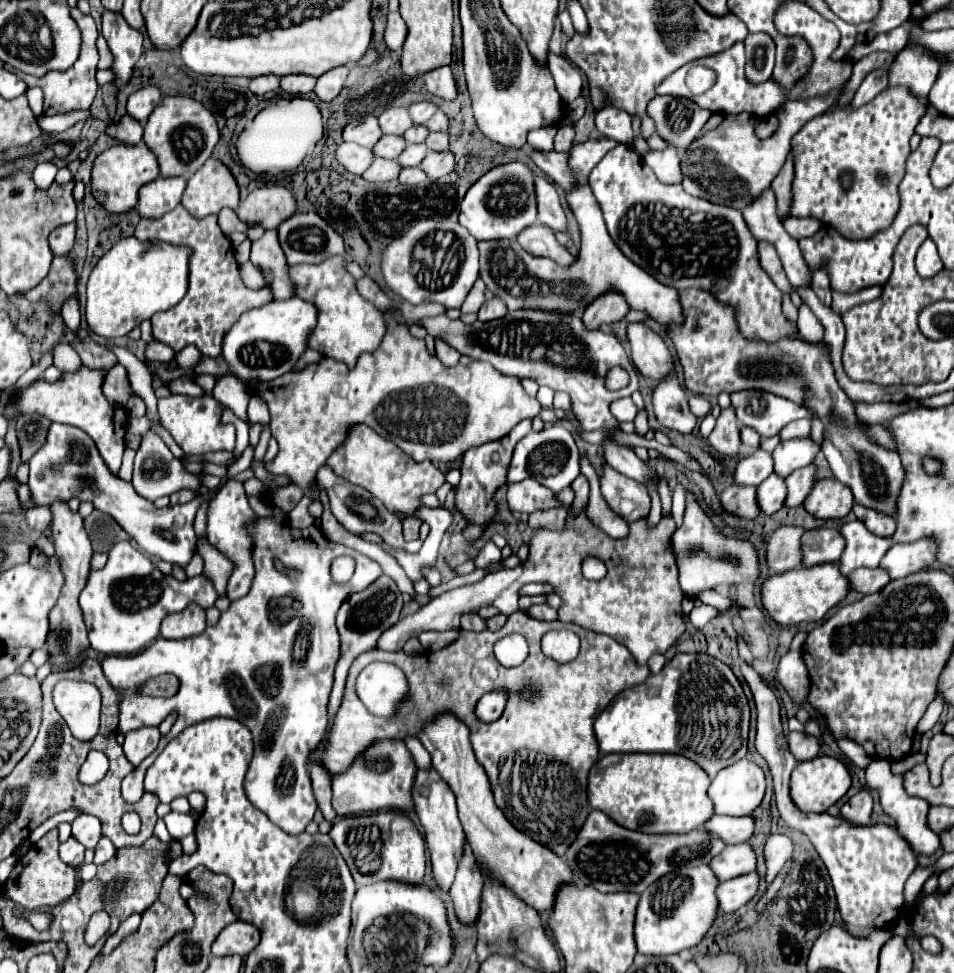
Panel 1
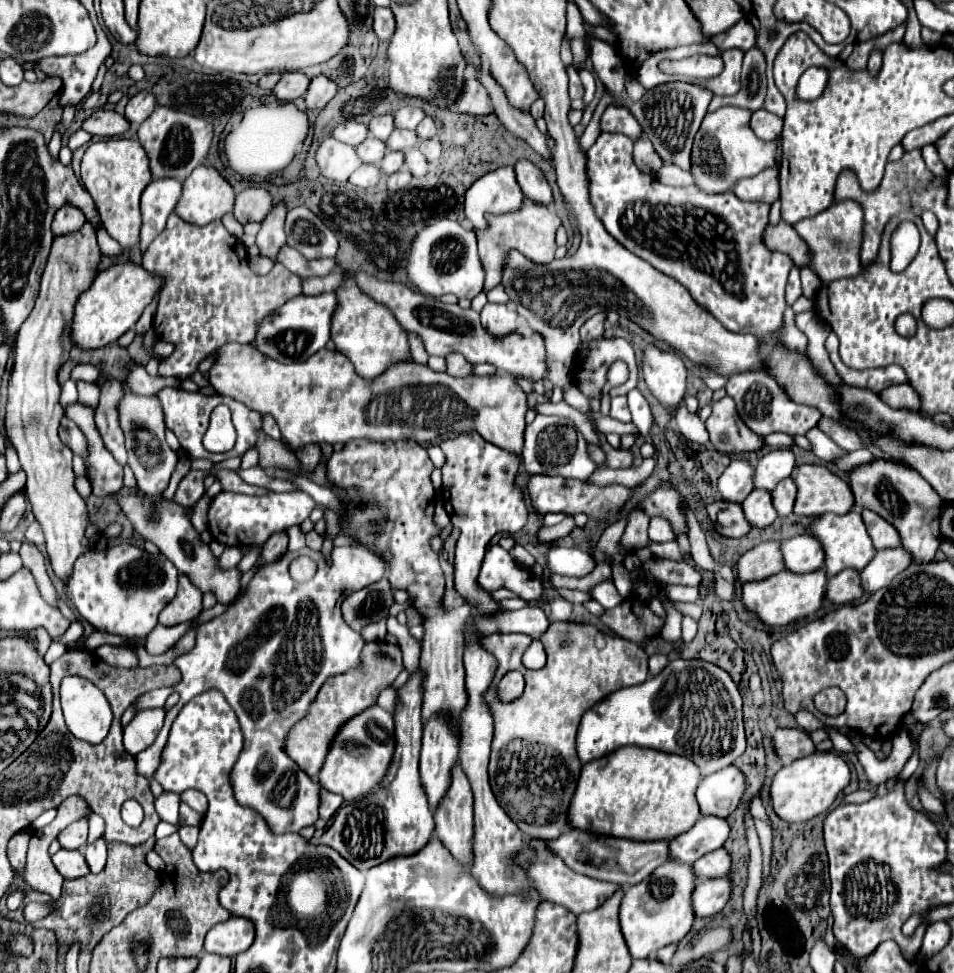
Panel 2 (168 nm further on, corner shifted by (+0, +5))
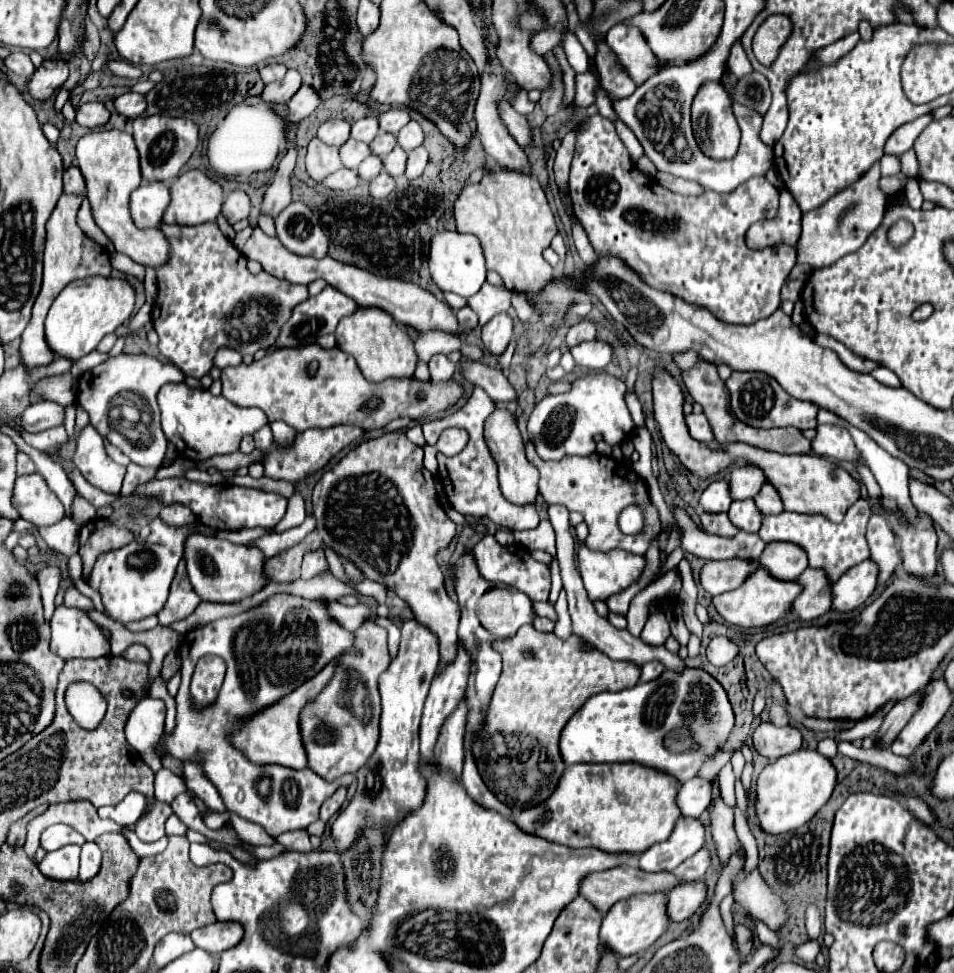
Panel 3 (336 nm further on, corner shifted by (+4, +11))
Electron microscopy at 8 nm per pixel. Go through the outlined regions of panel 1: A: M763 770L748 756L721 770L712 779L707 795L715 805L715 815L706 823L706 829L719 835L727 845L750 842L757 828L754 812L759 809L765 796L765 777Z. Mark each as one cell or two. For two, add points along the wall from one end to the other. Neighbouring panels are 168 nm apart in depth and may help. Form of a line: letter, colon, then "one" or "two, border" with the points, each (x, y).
A: two, border (715, 815), (717, 813), (753, 815)

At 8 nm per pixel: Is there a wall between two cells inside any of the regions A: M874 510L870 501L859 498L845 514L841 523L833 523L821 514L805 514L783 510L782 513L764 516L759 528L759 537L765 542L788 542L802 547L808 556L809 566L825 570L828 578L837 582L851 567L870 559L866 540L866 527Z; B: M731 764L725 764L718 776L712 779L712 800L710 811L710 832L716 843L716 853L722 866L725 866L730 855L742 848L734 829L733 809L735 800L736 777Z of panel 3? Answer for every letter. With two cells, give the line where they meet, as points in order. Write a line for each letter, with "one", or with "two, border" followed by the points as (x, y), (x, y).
A: one
B: two, border (718, 776), (720, 797), (732, 810)

